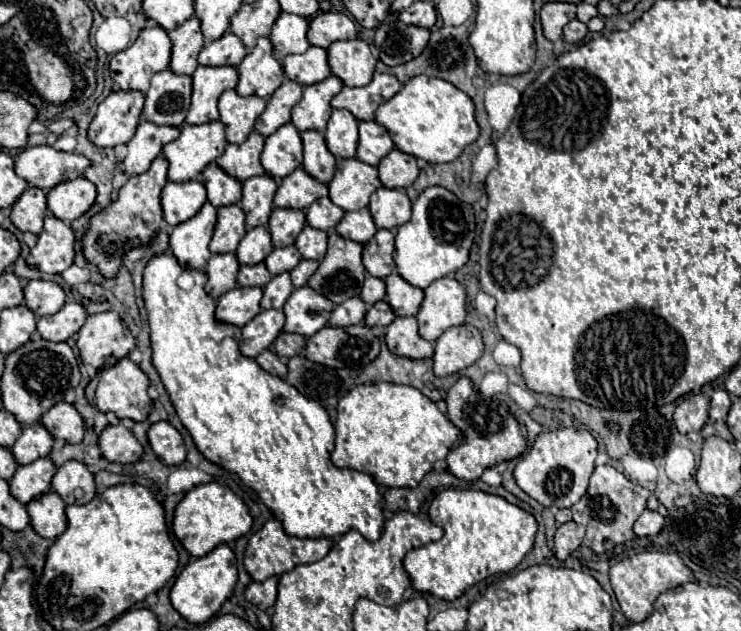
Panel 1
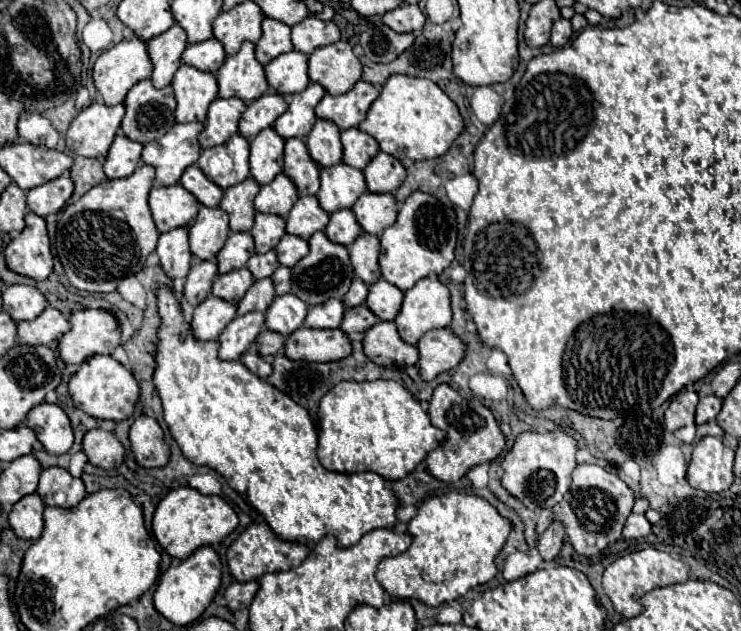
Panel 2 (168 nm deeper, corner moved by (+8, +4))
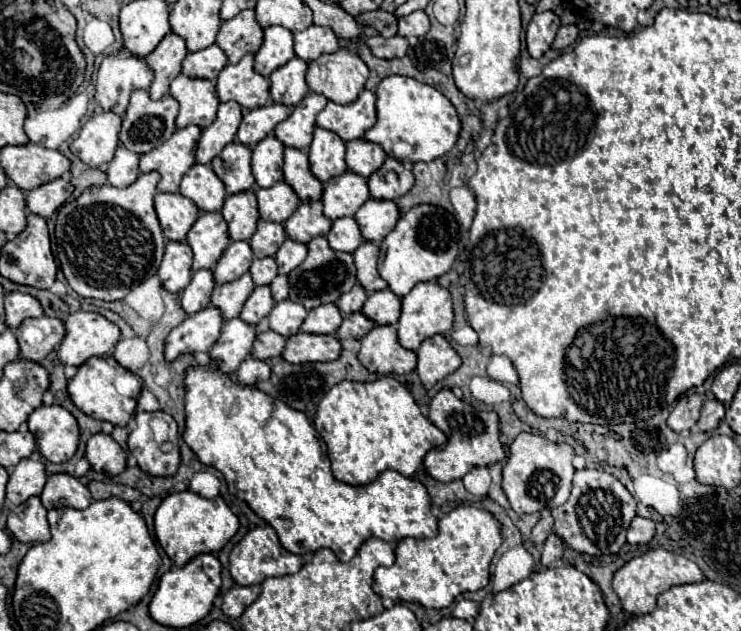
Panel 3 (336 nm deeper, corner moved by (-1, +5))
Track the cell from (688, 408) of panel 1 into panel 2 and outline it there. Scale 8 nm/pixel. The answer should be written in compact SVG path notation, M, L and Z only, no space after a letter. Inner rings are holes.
M681 390L669 400L669 408L665 410L665 426L675 432L687 424L695 424L695 408L697 408L697 392Z

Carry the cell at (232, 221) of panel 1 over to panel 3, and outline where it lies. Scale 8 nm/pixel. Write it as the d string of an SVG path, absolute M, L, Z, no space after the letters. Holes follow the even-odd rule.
M200 213L188 231L186 243L194 253L192 271L212 269L230 243L224 217L220 213Z

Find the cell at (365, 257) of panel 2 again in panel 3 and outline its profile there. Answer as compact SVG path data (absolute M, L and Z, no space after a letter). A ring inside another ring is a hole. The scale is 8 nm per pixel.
M364 241L352 255L354 255L354 265L356 265L356 279L368 293L388 287L386 281L376 271L378 255L380 255L378 245Z

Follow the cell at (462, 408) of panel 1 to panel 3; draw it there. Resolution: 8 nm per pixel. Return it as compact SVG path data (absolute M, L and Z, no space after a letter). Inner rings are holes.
M442 389L430 401L428 419L446 435L446 443L424 455L424 469L436 481L448 483L462 479L470 467L486 467L504 459L504 447L498 439L498 415L494 411L476 411L472 405L456 399L450 389Z

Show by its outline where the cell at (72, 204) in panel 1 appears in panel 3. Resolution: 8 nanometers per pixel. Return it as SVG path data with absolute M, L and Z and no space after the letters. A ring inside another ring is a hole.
M64 177L54 179L50 183L44 183L32 191L28 191L26 207L32 213L48 219L72 195L72 191L74 191L74 187L70 185L70 181L66 181Z

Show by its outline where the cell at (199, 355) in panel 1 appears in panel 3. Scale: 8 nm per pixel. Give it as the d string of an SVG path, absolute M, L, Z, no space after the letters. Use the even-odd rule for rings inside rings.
M216 363L188 369L184 383L184 441L204 465L214 467L224 475L228 491L248 503L256 515L274 515L264 519L276 529L278 539L286 551L308 557L314 551L328 547L340 561L350 561L368 537L378 537L386 543L398 543L404 537L434 537L438 533L438 519L430 511L428 489L420 481L404 477L398 471L384 471L368 485L354 487L340 483L330 471L330 459L324 453L324 441L300 411L294 411L292 407L258 389L238 385L236 381L228 385L228 375L218 371Z

